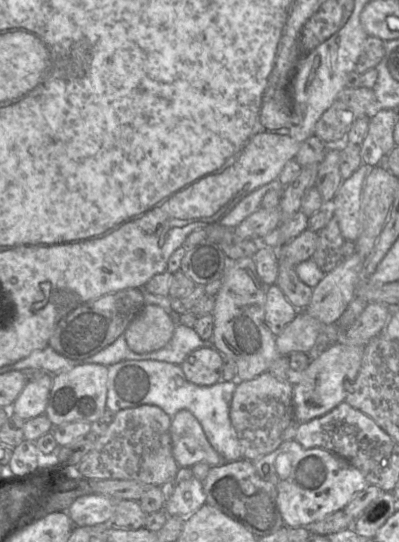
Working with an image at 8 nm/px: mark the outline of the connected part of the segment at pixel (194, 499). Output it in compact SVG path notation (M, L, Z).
M179 467L175 477L175 490L165 502L163 509L168 517L187 518L197 512L205 503L203 483L195 478L191 468Z

